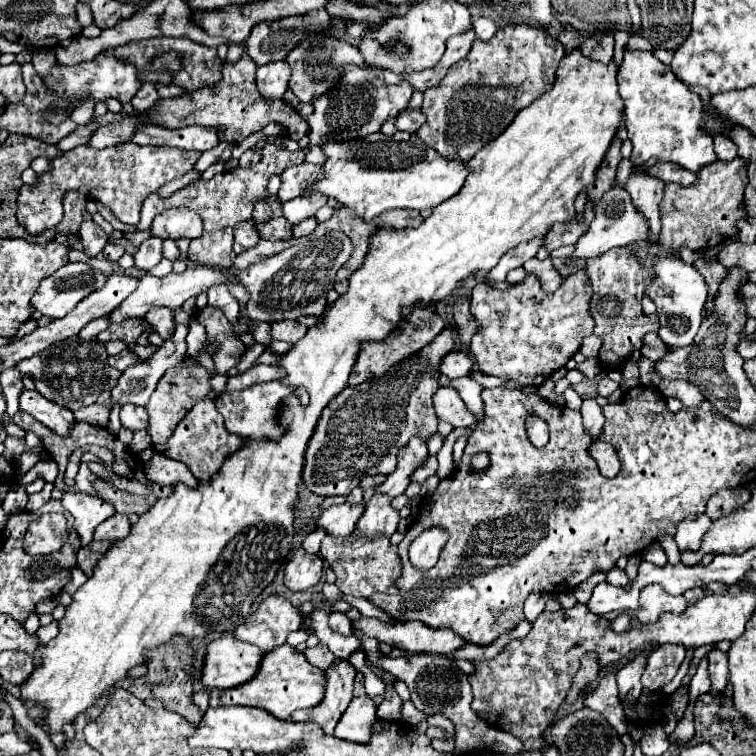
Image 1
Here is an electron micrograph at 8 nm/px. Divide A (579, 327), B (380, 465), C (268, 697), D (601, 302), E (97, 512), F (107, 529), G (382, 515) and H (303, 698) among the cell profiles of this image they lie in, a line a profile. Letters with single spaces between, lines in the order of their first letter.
A
B
C H
D
E
F
G

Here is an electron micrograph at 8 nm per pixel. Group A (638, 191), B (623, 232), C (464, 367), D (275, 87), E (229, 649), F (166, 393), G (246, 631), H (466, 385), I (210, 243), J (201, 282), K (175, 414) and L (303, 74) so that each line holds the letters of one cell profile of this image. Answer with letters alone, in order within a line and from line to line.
A
B
C
D
E
F K
G
H
I
J
L

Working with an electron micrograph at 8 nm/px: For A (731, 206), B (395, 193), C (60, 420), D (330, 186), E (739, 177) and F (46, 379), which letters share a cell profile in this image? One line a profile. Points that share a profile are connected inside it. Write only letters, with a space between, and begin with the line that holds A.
A E
B D
C
F

